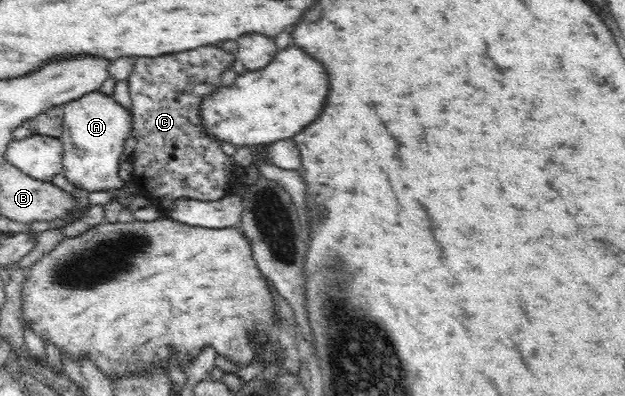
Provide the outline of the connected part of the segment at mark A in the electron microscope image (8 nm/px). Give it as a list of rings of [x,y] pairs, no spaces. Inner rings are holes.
[[[108,91],[88,93],[75,101],[69,101],[61,106],[61,109],[64,111],[64,123],[59,135],[62,147],[60,165],[66,179],[76,187],[87,189],[89,192],[122,189],[127,182],[119,177],[119,164],[125,141],[129,135],[132,135],[132,118],[128,117],[127,109],[120,105]]]

